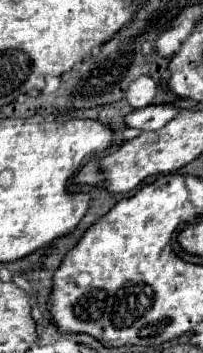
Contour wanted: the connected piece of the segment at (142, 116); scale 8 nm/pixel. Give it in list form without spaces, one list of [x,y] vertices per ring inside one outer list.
[[[149,105],[141,111],[131,111],[125,117],[125,125],[139,131],[157,131],[165,123],[169,123],[177,113],[179,109],[173,105]]]

